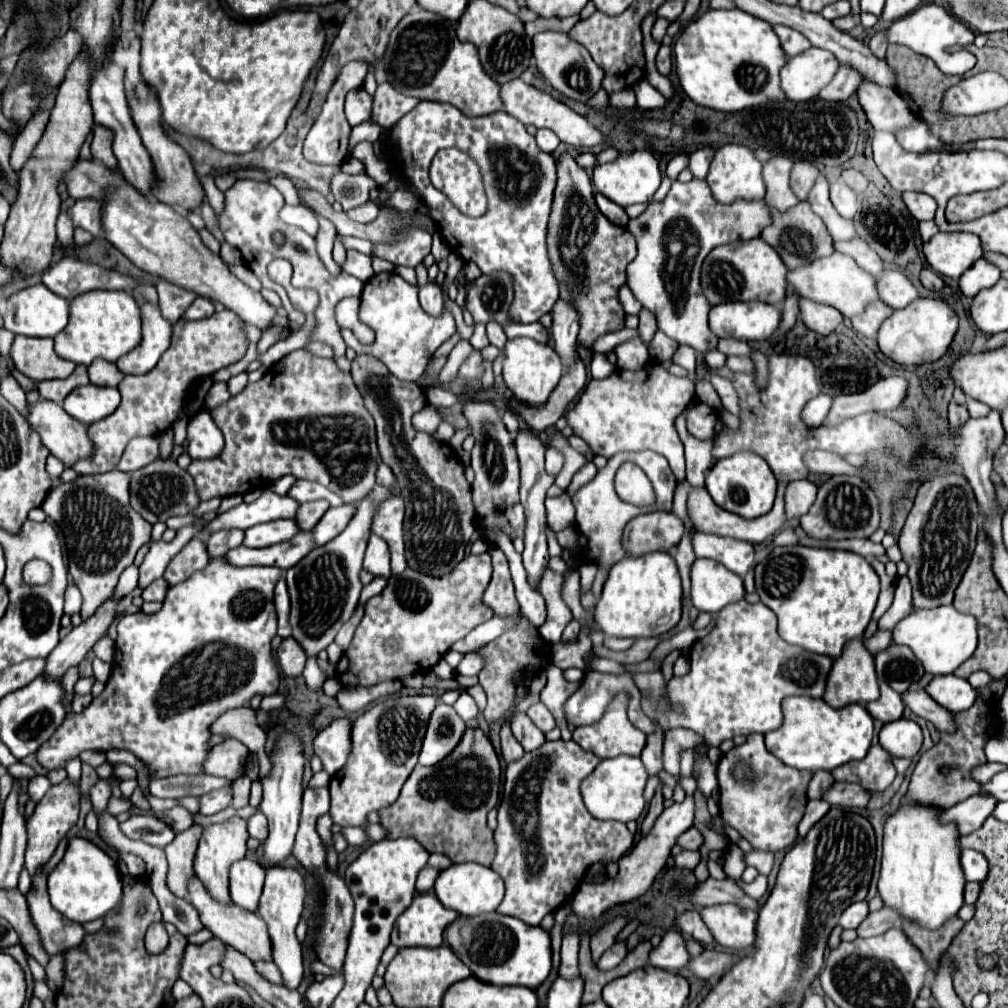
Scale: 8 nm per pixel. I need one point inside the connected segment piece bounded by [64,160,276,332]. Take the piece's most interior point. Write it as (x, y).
(159, 241)

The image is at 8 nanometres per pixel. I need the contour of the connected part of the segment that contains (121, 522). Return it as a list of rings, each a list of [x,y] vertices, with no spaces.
[[[110,470],[106,474],[78,476],[78,480],[50,490],[46,500],[42,502],[42,510],[46,512],[48,520],[56,522],[64,532],[66,548],[68,548],[70,576],[82,594],[82,608],[80,608],[82,620],[88,620],[98,610],[98,606],[114,594],[114,588],[116,588],[118,578],[124,572],[124,568],[128,568],[134,562],[138,548],[142,544],[150,542],[152,524],[146,522],[130,506],[130,490],[128,488],[130,488],[130,474],[122,474],[120,470]]]

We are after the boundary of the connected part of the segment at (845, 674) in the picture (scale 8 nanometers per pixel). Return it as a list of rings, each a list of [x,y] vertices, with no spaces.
[[[860,638],[850,640],[850,642],[846,642],[844,652],[838,656],[838,660],[834,660],[834,666],[828,674],[824,700],[832,708],[842,708],[842,706],[848,706],[854,702],[856,704],[868,704],[876,698],[878,698],[878,678],[876,678],[876,670],[874,670],[874,658],[866,650],[866,646],[862,644]]]

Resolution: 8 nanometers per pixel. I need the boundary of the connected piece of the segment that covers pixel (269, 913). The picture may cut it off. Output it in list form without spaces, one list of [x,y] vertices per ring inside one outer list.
[[[278,866],[278,870],[268,870],[266,872],[266,884],[264,884],[264,894],[260,898],[260,908],[258,914],[266,920],[268,930],[270,930],[270,938],[274,944],[274,964],[280,968],[282,978],[286,988],[294,990],[300,986],[302,980],[302,946],[294,934],[296,924],[302,916],[304,910],[304,898],[306,898],[306,886],[304,886],[304,878],[296,868],[288,868],[288,866]]]

